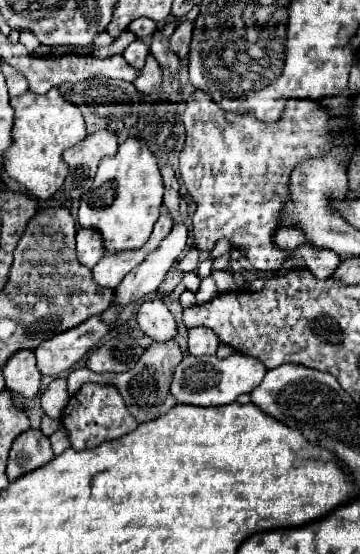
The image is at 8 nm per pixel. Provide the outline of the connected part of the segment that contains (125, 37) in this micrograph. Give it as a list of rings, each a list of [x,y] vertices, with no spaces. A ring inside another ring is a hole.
[[[128,29],[123,31],[108,47],[100,47],[100,49],[92,49],[90,55],[94,57],[102,57],[102,55],[121,54],[124,49],[130,45],[137,37]]]

